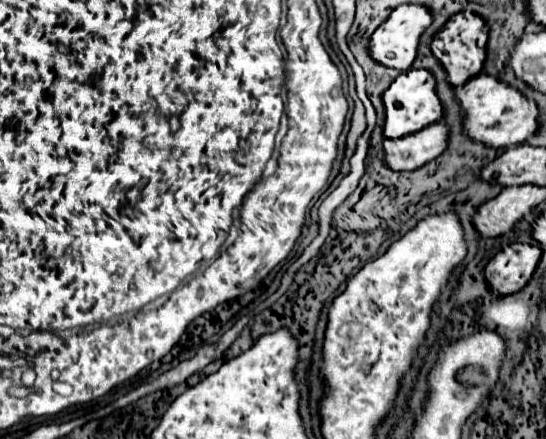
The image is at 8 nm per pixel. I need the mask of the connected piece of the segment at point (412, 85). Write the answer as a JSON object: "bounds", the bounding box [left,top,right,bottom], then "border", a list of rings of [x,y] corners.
{"bounds":[382,69,442,139],"border":[[[408,69],[406,73],[400,73],[394,83],[382,93],[382,101],[386,107],[382,135],[388,139],[412,135],[422,127],[428,127],[430,123],[438,121],[442,115],[442,105],[434,93],[434,83],[420,83],[420,69]]]}

